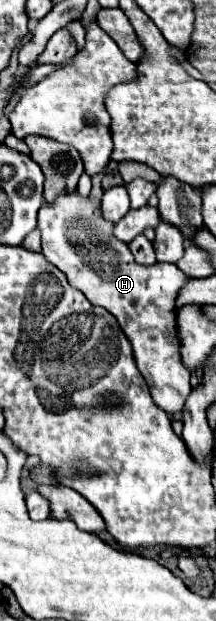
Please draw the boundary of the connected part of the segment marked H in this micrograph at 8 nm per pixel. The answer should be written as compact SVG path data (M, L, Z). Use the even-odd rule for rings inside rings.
M75 191L75 193L63 193L63 195L59 195L59 197L57 197L57 199L53 201L53 203L43 203L43 205L41 205L41 209L39 209L39 225L37 225L37 227L39 227L39 231L41 231L41 247L43 247L43 255L47 257L47 261L49 261L51 265L55 265L55 267L57 267L59 271L63 271L63 273L65 273L65 277L67 277L67 281L69 281L69 285L71 285L71 287L75 287L77 291L81 291L81 293L83 293L83 295L85 295L85 297L89 299L89 303L91 303L91 305L99 305L99 307L103 307L103 309L107 309L107 311L109 311L109 313L111 313L111 315L113 315L113 317L115 317L115 319L119 321L119 325L121 325L121 329L123 329L123 333L127 335L127 339L129 339L129 341L131 341L131 345L133 345L133 355L135 355L135 361L137 361L137 369L139 369L139 371L141 371L141 375L145 377L145 381L147 381L147 385L149 385L149 391L151 391L151 397L153 397L153 401L155 401L155 405L157 405L157 407L161 407L161 409L163 409L165 413L177 413L177 411L181 411L181 409L183 409L183 405L185 405L185 401L187 401L187 397L189 397L189 393L191 393L191 383L189 383L189 377L191 377L191 373L189 373L189 371L185 369L185 365L181 363L181 355L179 355L179 341L177 341L177 333L175 333L175 299L177 299L177 293L181 291L181 287L183 287L183 285L185 285L185 283L189 281L189 275L185 275L185 273L183 273L181 269L177 269L177 265L173 265L173 263L153 263L153 265L139 265L139 263L137 263L137 261L133 259L133 253L131 253L131 251L127 249L127 243L123 243L123 241L119 241L119 239L117 239L117 237L113 235L113 227L115 227L115 223L111 223L111 221L107 221L107 219L103 219L103 215L101 215L101 203L99 203L99 201L95 201L95 199L91 199L91 197L81 197L81 195L77 193L77 191ZM79 227L93 227L93 235L95 235L95 243L93 243L93 241L91 241L91 239L87 237L87 233L83 233L83 231L87 231L87 229L79 229ZM89 243L93 243L93 253L89 253L89 257L87 257L87 253L85 253L83 249L85 249L85 247L89 249L89 247L91 247Z

